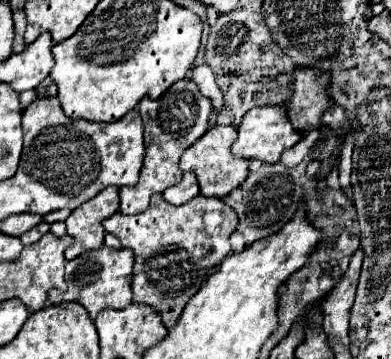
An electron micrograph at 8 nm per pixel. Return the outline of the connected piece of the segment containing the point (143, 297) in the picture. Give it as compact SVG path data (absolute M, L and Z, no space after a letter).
M152 195L152 201L144 213L134 215L134 217L114 213L112 217L104 219L102 225L106 233L112 233L120 239L122 247L128 247L134 251L134 273L132 273L134 299L132 303L150 305L162 317L162 323L168 329L172 329L184 305L192 299L192 295L196 295L196 291L206 281L208 271L218 267L220 261L230 253L230 235L238 227L238 215L228 203L224 203L224 199L216 199L216 197L198 195L192 201L176 207L164 201L162 195Z

